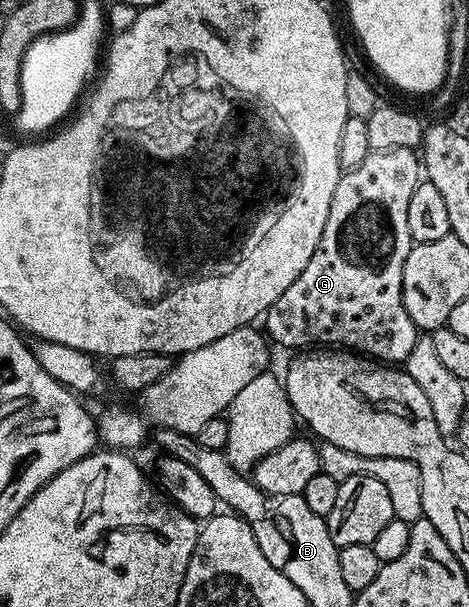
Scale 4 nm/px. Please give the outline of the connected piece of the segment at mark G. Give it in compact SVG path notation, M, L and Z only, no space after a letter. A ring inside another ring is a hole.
M413 149L373 151L366 157L366 161L362 161L362 165L358 165L358 169L350 169L341 174L338 189L334 189L334 201L330 201L330 217L326 217L326 229L322 229L322 237L318 241L318 249L314 249L314 257L306 261L306 269L298 273L294 285L290 285L290 289L286 289L286 293L282 293L282 297L278 297L278 301L274 301L274 305L269 307L263 316L262 323L265 323L263 326L266 328L267 338L275 346L277 343L280 347L312 349L317 345L327 345L332 349L347 349L349 352L359 353L384 365L400 365L410 357L410 349L414 349L418 338L418 328L414 325L414 321L410 321L410 313L406 313L406 305L402 301L402 273L406 269L406 257L413 244L409 224L410 196L414 194L414 189L421 181L422 159Z

